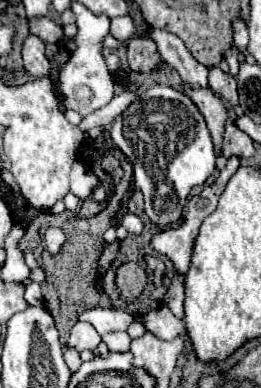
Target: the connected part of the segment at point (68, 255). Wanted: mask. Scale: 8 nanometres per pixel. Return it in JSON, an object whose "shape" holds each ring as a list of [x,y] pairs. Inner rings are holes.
{"shape":[[[113,149],[113,153],[119,153],[119,161],[121,161],[121,167],[123,167],[123,177],[121,181],[115,185],[115,191],[113,191],[113,197],[109,197],[107,201],[107,207],[97,213],[95,217],[91,219],[85,219],[85,217],[63,217],[63,215],[53,215],[53,213],[39,213],[39,217],[35,217],[23,239],[21,239],[21,247],[29,247],[33,249],[33,255],[37,255],[37,261],[39,265],[43,267],[43,271],[47,273],[47,281],[41,285],[43,289],[43,299],[45,299],[45,305],[49,305],[51,313],[55,315],[55,323],[59,327],[59,333],[61,333],[61,341],[63,345],[67,343],[67,337],[69,337],[69,331],[71,327],[77,323],[77,317],[79,313],[87,311],[87,309],[93,309],[93,307],[111,307],[111,299],[103,293],[99,293],[95,289],[95,281],[97,281],[97,261],[101,257],[101,251],[105,247],[105,241],[103,241],[103,233],[107,231],[107,227],[111,225],[111,217],[115,215],[115,211],[119,209],[119,201],[121,197],[127,193],[129,185],[131,185],[131,179],[133,179],[133,167],[131,163],[127,161],[127,157],[119,151],[119,149]],[[47,227],[61,227],[65,231],[65,235],[69,237],[67,243],[63,245],[63,249],[57,253],[57,255],[51,255],[49,251],[43,249],[43,253],[37,251],[37,241],[43,239],[43,233]]]}

